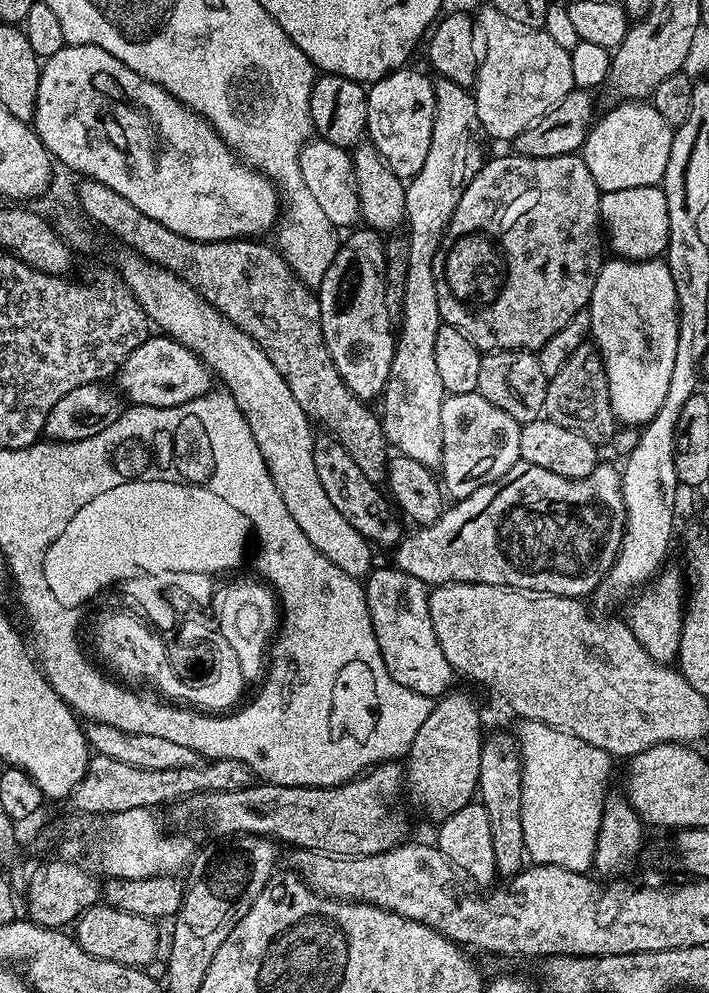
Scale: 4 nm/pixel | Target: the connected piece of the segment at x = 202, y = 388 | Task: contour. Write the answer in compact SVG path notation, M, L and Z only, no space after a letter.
M152 334L120 363L114 373L114 384L125 401L132 406L169 408L196 400L210 391L214 376L195 352L182 346L167 334Z

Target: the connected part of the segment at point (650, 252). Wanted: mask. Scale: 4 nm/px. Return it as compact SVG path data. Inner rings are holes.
M648 185L603 193L600 198L600 222L606 229L607 247L611 251L613 248L617 257L625 260L654 260L667 253L670 210L666 208L663 187Z

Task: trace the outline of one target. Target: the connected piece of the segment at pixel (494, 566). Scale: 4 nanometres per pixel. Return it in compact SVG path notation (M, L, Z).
M518 463L512 467L508 473L500 480L495 480L493 484L482 486L474 490L466 498L455 501L451 506L445 507L444 512L438 518L438 522L425 524L413 536L405 535L400 543L396 545L391 553L391 563L397 568L401 568L406 574L418 578L423 584L435 586L438 584L493 584L494 586L510 586L511 588L525 588L526 590L538 590L539 592L549 592L555 596L575 596L584 598L595 593L599 584L604 581L606 574L614 566L616 556L620 553L622 538L624 537L624 523L626 522L626 506L624 505L624 494L620 485L622 472L619 467L612 464L597 463L596 469L586 478L571 480L562 478L562 474L554 474L550 470L542 470L542 466L533 464Z

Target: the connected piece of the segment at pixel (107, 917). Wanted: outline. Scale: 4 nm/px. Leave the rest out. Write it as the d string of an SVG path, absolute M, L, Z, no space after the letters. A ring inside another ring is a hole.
M97 902L93 908L87 908L74 925L74 938L94 958L106 958L106 962L118 962L122 966L144 968L151 965L161 955L160 932L157 921L148 920L126 910L111 908L106 902Z

